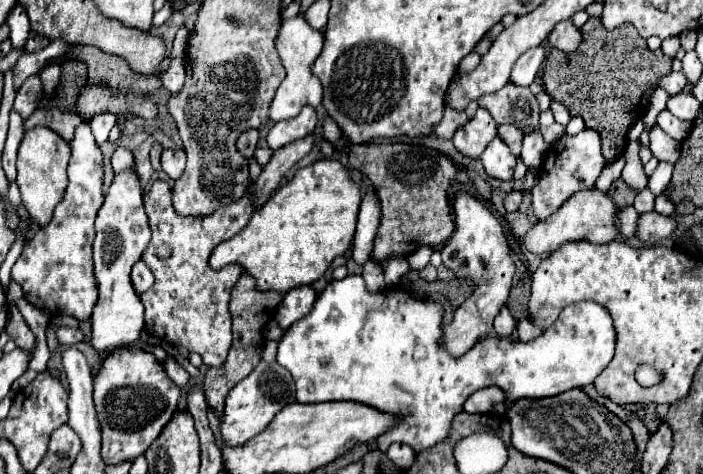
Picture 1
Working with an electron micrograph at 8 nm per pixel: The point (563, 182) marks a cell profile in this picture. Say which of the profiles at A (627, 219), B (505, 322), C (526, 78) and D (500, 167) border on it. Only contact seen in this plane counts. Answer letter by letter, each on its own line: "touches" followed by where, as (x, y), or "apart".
A: apart
B: apart
C: apart
D: apart

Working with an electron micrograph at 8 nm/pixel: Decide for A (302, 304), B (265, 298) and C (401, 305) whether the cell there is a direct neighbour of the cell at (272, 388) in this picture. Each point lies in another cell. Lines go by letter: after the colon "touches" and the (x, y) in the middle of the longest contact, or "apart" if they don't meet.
A: apart
B: touches (235, 385)
C: touches (291, 377)

